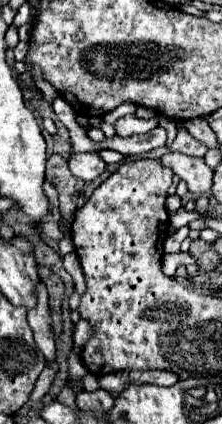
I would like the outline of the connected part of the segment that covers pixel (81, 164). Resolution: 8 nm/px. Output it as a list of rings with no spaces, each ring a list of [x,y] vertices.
[[[77,153],[69,159],[69,167],[83,181],[93,181],[105,171],[105,163],[97,153]]]

